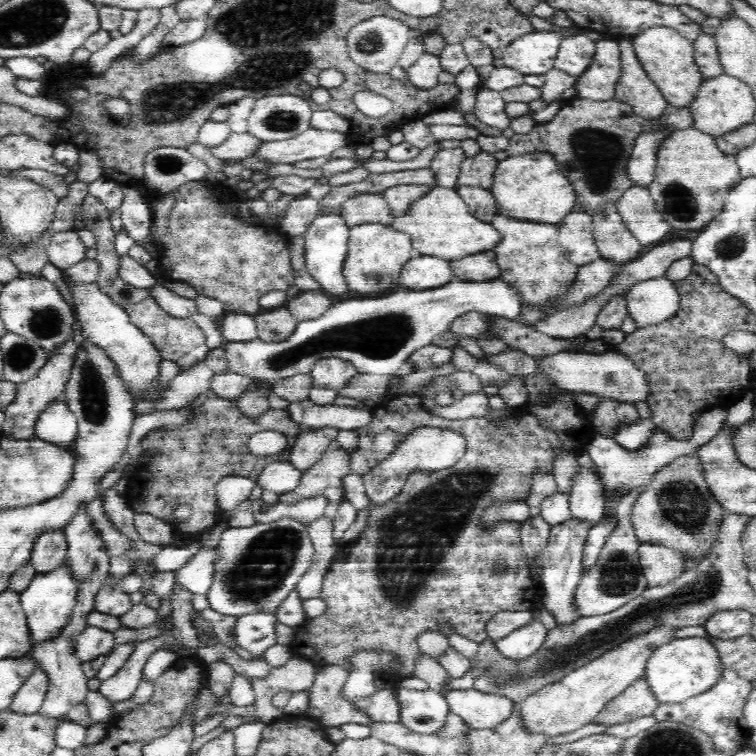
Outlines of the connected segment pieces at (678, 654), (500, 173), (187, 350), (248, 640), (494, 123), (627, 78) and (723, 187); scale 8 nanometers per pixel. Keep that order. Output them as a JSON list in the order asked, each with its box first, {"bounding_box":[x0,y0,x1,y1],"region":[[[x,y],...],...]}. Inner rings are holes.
[{"bounding_box":[644,638,725,704],"region":[[[680,638],[659,646],[648,658],[644,680],[659,704],[678,704],[710,691],[722,678],[725,666],[720,653],[707,638]]]},{"bounding_box":[490,153,577,226],"region":[[[548,153],[522,154],[502,160],[496,166],[490,191],[496,199],[498,214],[505,218],[557,226],[568,214],[577,209],[576,193],[572,183],[560,172],[555,159]]]},{"bounding_box":[122,296,209,369],"region":[[[151,296],[142,302],[126,304],[122,308],[130,317],[132,324],[138,326],[140,332],[152,341],[152,345],[156,347],[164,363],[174,362],[181,369],[191,369],[192,366],[205,361],[208,357],[209,349],[204,331],[194,323],[193,319],[170,316]]]},{"bounding_box":[234,610,278,658],"region":[[[259,610],[244,614],[237,618],[234,628],[235,642],[253,656],[261,658],[270,646],[277,643],[276,624],[278,623],[272,611]]]},{"bounding_box":[474,65,511,131],"region":[[[493,65],[476,68],[480,77],[480,84],[476,87],[478,88],[478,96],[476,96],[474,114],[483,124],[503,131],[509,128],[511,124],[511,119],[508,118],[505,112],[506,103],[500,97],[499,92],[485,86],[493,68]]]},{"bounding_box":[614,38,668,119],"region":[[[628,38],[619,39],[621,71],[614,99],[632,107],[644,119],[656,119],[668,108],[667,99],[645,74],[633,44]]]},{"bounding_box":[648,127,742,231],"region":[[[694,127],[676,129],[660,144],[654,168],[656,178],[648,186],[658,212],[672,229],[696,231],[718,217],[723,200],[742,180],[734,157],[717,148],[715,138]]]}]

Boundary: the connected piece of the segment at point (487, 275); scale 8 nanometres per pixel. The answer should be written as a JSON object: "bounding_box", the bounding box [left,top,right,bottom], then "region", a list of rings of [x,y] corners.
{"bounding_box":[450,250,500,281],"region":[[[493,250],[450,261],[455,279],[460,281],[494,281],[500,279],[500,267]]]}

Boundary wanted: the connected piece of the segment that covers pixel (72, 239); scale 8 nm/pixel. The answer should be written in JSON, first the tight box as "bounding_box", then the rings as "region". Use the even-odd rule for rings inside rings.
{"bounding_box":[45,229,87,269],"region":[[[76,229],[52,233],[50,244],[46,247],[45,252],[49,262],[59,269],[67,269],[82,262],[86,258],[87,246],[82,242],[78,233]]]}

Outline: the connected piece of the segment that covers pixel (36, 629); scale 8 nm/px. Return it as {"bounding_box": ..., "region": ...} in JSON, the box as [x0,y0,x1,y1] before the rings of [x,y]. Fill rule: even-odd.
{"bounding_box":[21,565,76,644],"region":[[[61,565],[57,570],[36,574],[28,589],[21,593],[21,606],[28,618],[34,644],[44,643],[65,630],[76,600],[76,584],[66,566]]]}

